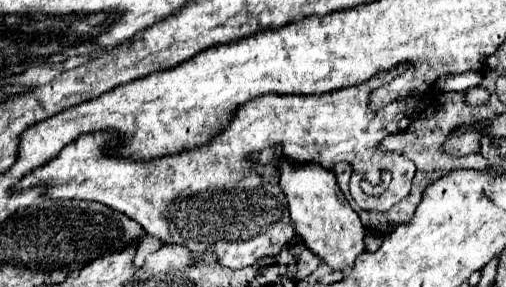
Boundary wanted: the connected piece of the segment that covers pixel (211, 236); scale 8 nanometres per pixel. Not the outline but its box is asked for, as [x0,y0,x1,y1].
[18,65,428,269]

